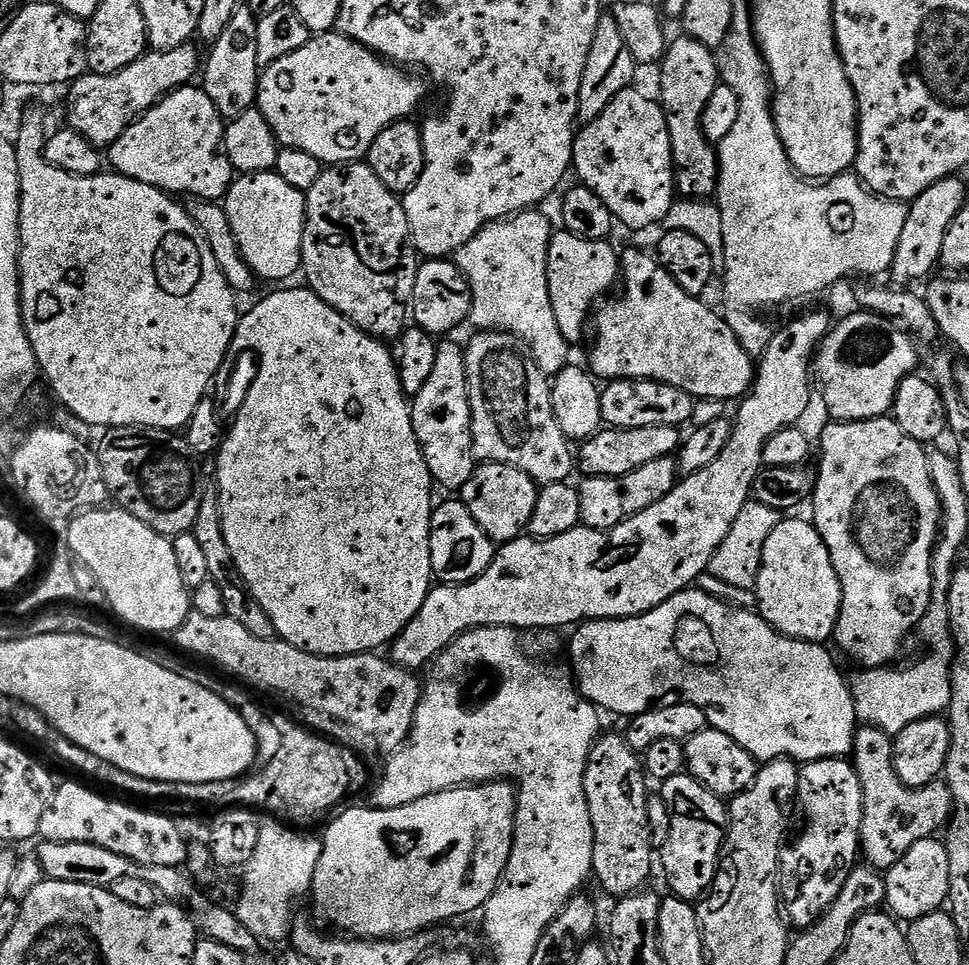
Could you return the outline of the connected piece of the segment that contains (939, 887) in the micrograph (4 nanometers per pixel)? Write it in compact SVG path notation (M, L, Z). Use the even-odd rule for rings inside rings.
M943 839L914 842L884 876L886 908L897 921L911 922L947 905L950 890L950 854L946 854Z

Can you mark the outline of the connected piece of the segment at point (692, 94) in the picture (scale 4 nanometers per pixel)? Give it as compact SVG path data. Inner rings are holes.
M680 34L677 40L673 39L669 43L664 58L658 65L658 71L658 99L670 130L677 193L684 198L715 197L720 182L720 161L717 149L708 143L702 128L702 112L706 110L706 102L710 102L710 94L714 94L714 90L722 82L717 53L692 36Z

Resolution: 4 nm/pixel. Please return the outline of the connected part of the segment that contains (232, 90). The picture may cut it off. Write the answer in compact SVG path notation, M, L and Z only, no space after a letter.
M241 10L230 18L230 26L222 30L222 38L211 45L206 63L202 68L202 87L210 94L210 102L218 106L221 116L231 118L242 115L254 107L256 91L260 85L262 66L258 62L258 26L257 17L251 11Z

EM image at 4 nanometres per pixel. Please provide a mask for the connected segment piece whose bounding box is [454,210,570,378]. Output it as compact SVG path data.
M540 210L517 212L515 216L488 224L454 253L454 262L470 282L471 327L509 332L511 336L518 337L549 378L570 364L570 345L562 330L558 330L558 318L554 318L554 306L550 306L548 247L553 231L554 225Z

